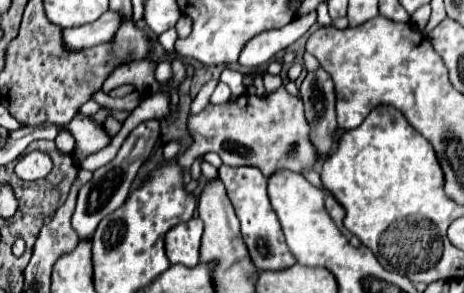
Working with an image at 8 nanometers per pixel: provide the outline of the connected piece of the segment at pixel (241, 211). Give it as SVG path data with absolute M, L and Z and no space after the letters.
M222 165L218 173L220 173L222 183L226 185L228 199L232 201L232 207L240 219L242 237L244 237L244 243L248 245L250 257L256 263L256 267L262 271L280 271L280 269L292 267L296 261L284 241L284 233L280 229L278 217L270 205L270 199L266 193L266 177L262 175L262 171L254 169L254 167L226 167L226 165Z

